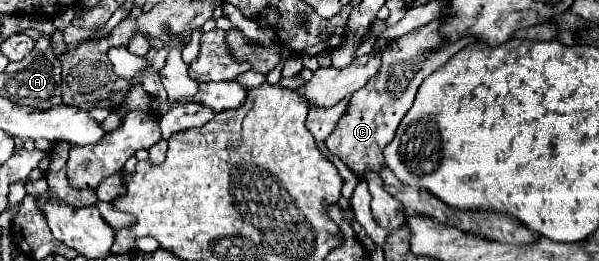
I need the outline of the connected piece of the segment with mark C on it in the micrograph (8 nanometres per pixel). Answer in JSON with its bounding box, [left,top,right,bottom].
[326,20,472,176]

